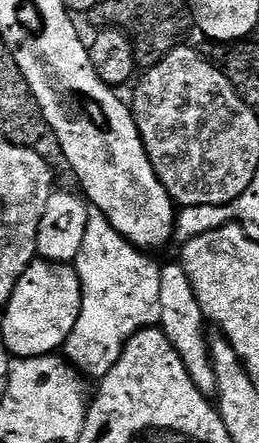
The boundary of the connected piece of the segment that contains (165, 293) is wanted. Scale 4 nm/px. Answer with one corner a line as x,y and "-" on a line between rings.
179,261
160,267
160,325
164,335
174,344
178,356
182,356
182,364
186,364
186,372
190,372
190,380
209,396
215,395
216,377
214,376
214,364
212,363
212,347
210,345
210,334
204,331
206,319
202,308
198,304
198,296
194,296
194,288
190,284
190,276
186,276
183,266

